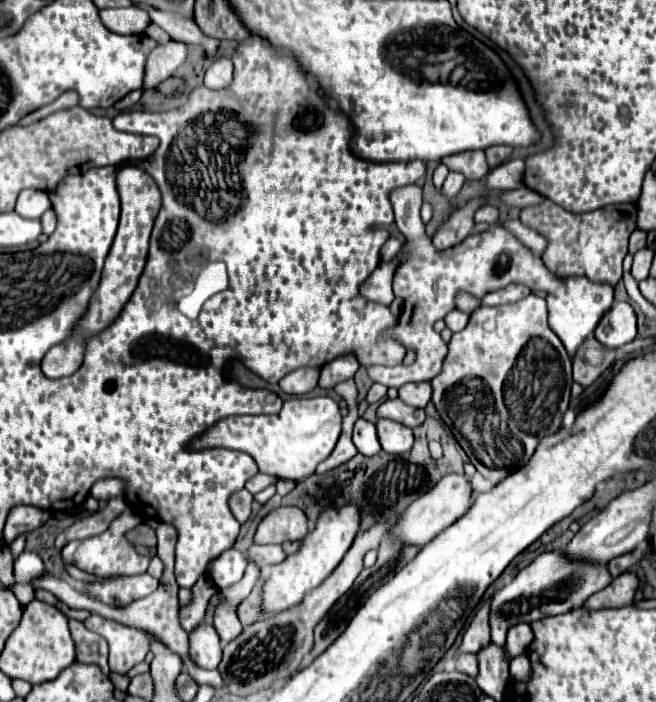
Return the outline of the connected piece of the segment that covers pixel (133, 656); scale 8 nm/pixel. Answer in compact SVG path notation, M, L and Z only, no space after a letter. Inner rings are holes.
M93 613L84 624L87 629L97 632L107 640L111 672L119 672L119 674L129 672L135 664L143 662L147 652L151 650L149 636L137 628L123 626L119 622Z

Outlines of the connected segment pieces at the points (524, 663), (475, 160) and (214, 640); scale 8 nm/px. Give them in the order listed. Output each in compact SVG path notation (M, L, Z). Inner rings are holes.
M525 654L521 656L515 656L511 662L509 662L509 672L513 678L519 678L519 680L527 680L527 676L531 674L531 666L529 666L529 658Z
M471 150L471 152L459 152L455 156L445 156L441 162L449 170L457 170L457 172L465 174L467 180L479 180L489 170L485 154L481 150Z
M199 624L189 632L191 642L191 658L201 668L217 668L221 662L221 644L219 634L209 624Z

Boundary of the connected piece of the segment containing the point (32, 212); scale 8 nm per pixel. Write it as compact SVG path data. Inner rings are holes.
M23 190L17 198L15 212L23 218L41 218L45 210L51 208L49 196L43 190Z

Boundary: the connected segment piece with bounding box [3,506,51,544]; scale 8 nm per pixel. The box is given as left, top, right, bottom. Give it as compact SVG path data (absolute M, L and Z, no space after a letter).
M15 506L9 512L9 518L5 522L3 540L5 544L11 544L17 536L29 534L31 530L43 526L51 518L51 512L35 508L35 506Z

